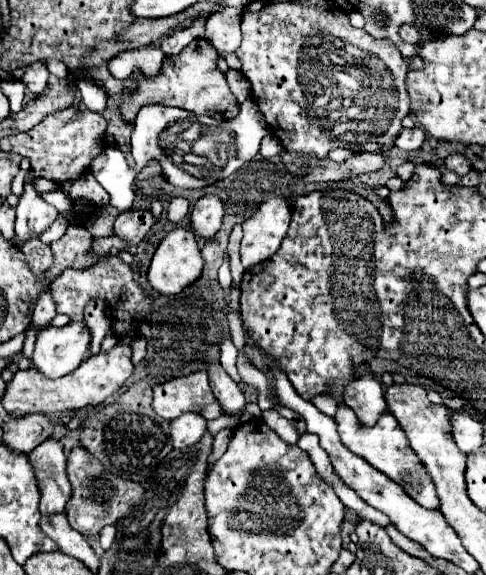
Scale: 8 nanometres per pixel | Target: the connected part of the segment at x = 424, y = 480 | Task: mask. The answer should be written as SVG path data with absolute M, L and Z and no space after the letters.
M340 404L338 412L336 412L336 422L338 422L338 432L342 442L360 458L364 458L368 464L372 464L376 470L380 470L382 474L386 474L390 480L394 480L396 484L400 484L404 488L404 492L408 496L412 496L418 504L422 504L424 508L438 508L438 500L436 500L436 490L434 484L430 480L430 476L426 474L424 466L420 464L420 458L416 456L416 452L410 448L408 438L404 436L404 430L400 428L398 420L390 414L384 412L380 416L380 420L376 422L374 428L360 428L358 418L354 416L354 412L346 406Z

